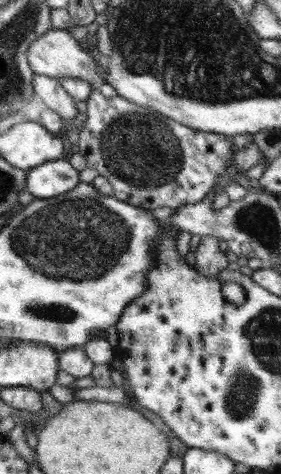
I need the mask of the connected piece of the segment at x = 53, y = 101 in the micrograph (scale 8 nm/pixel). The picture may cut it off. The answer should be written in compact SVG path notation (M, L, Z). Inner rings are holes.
M34 74L32 78L33 93L60 115L68 124L78 115L76 100L62 87L59 78Z

